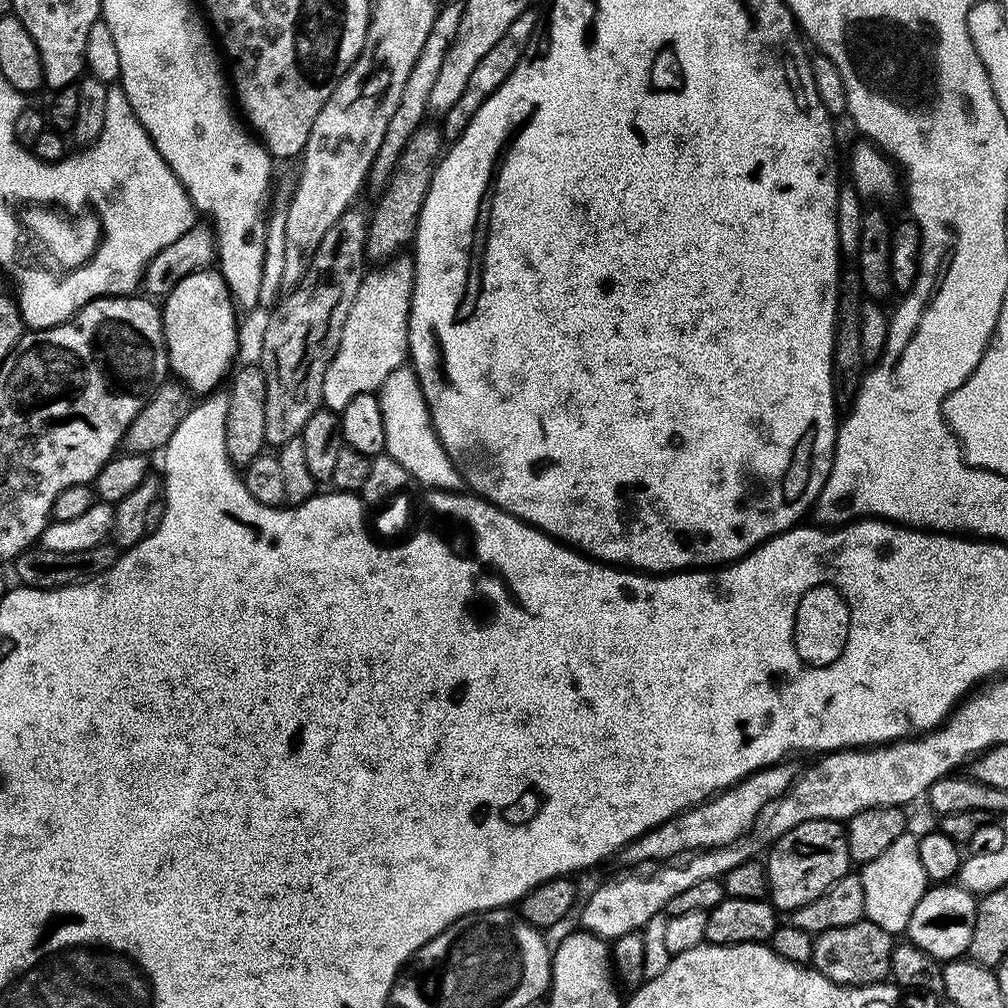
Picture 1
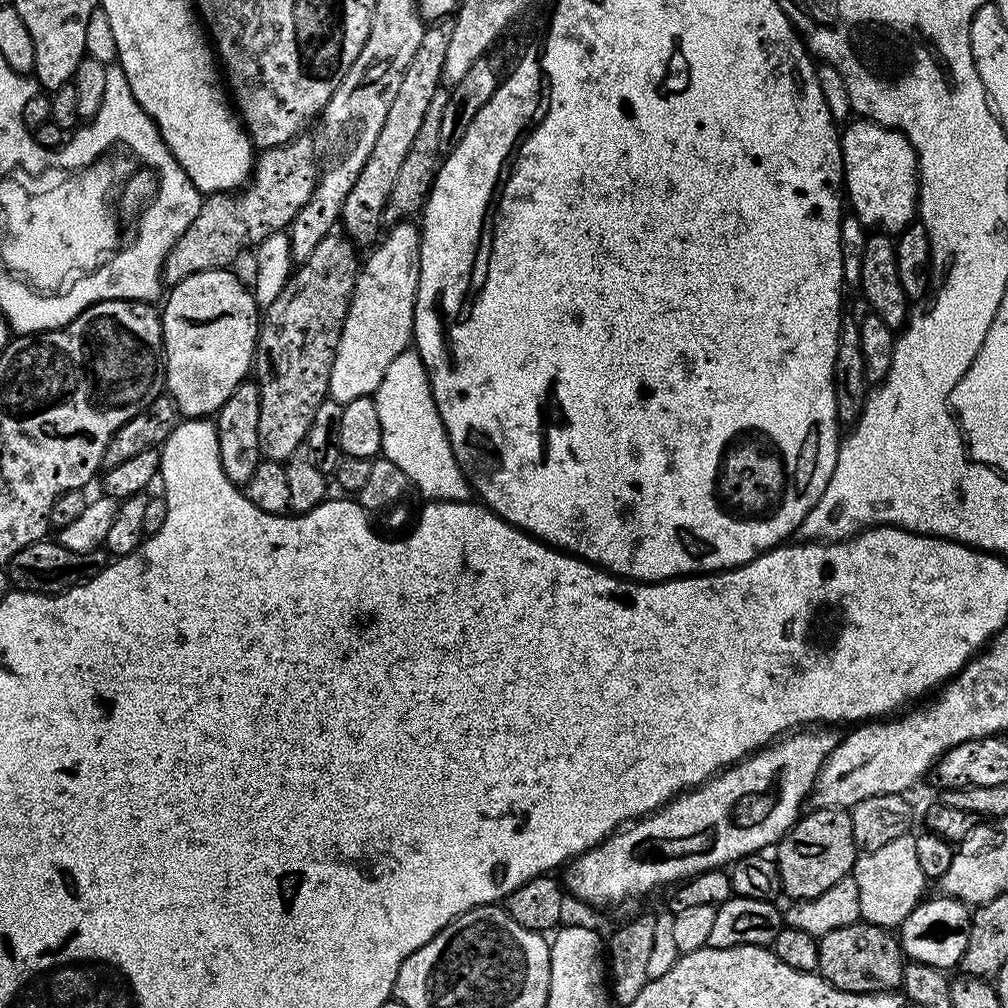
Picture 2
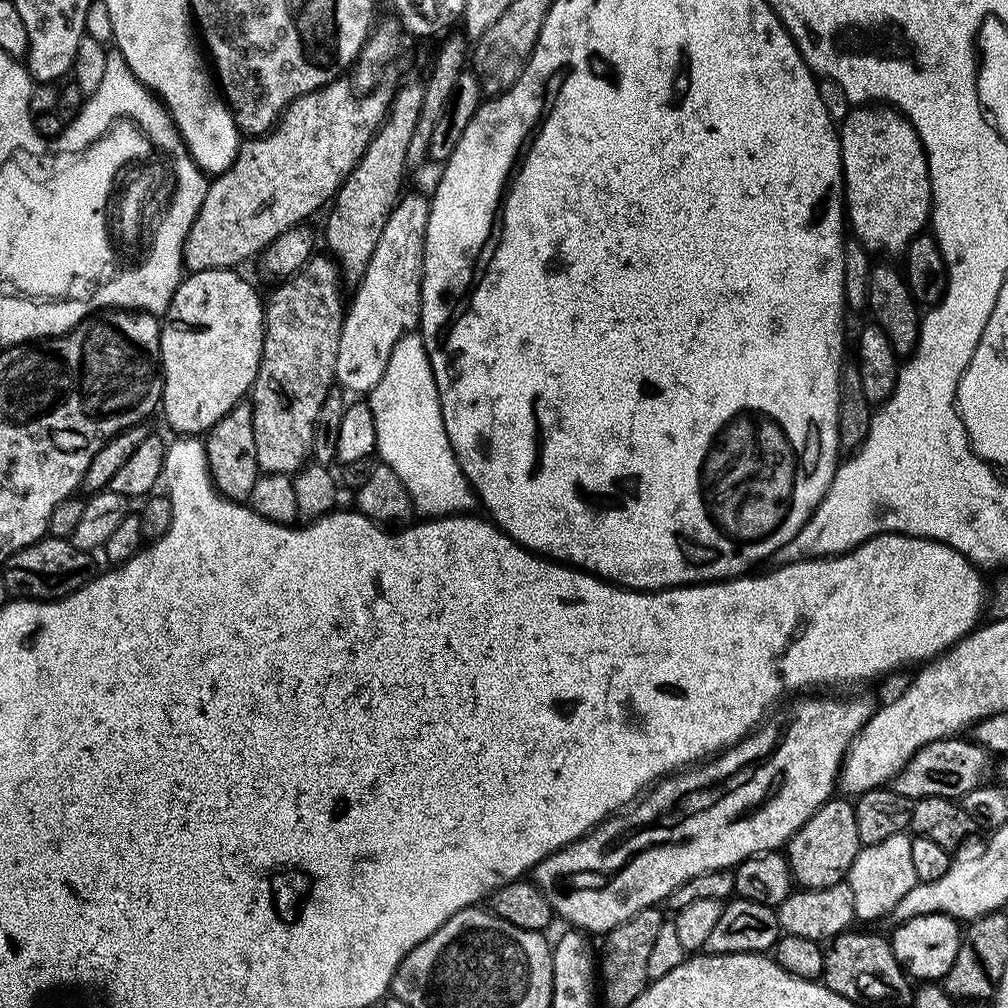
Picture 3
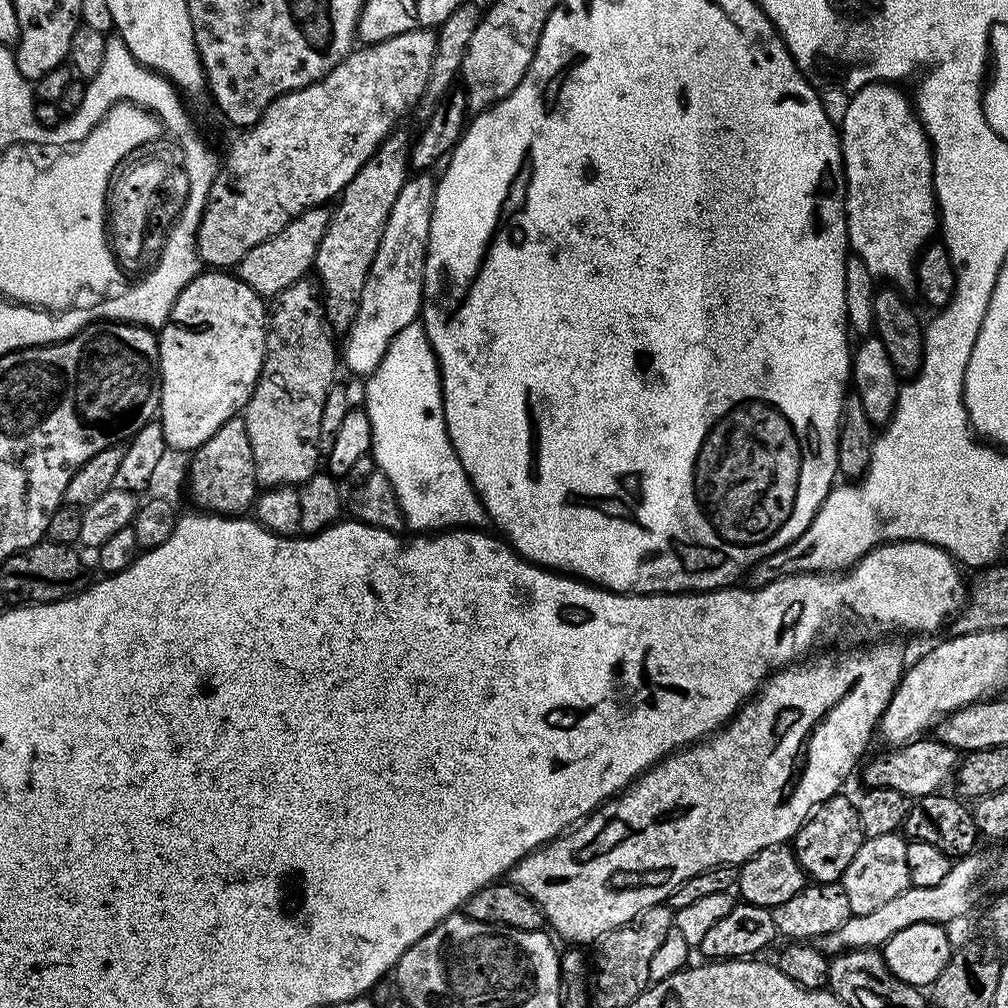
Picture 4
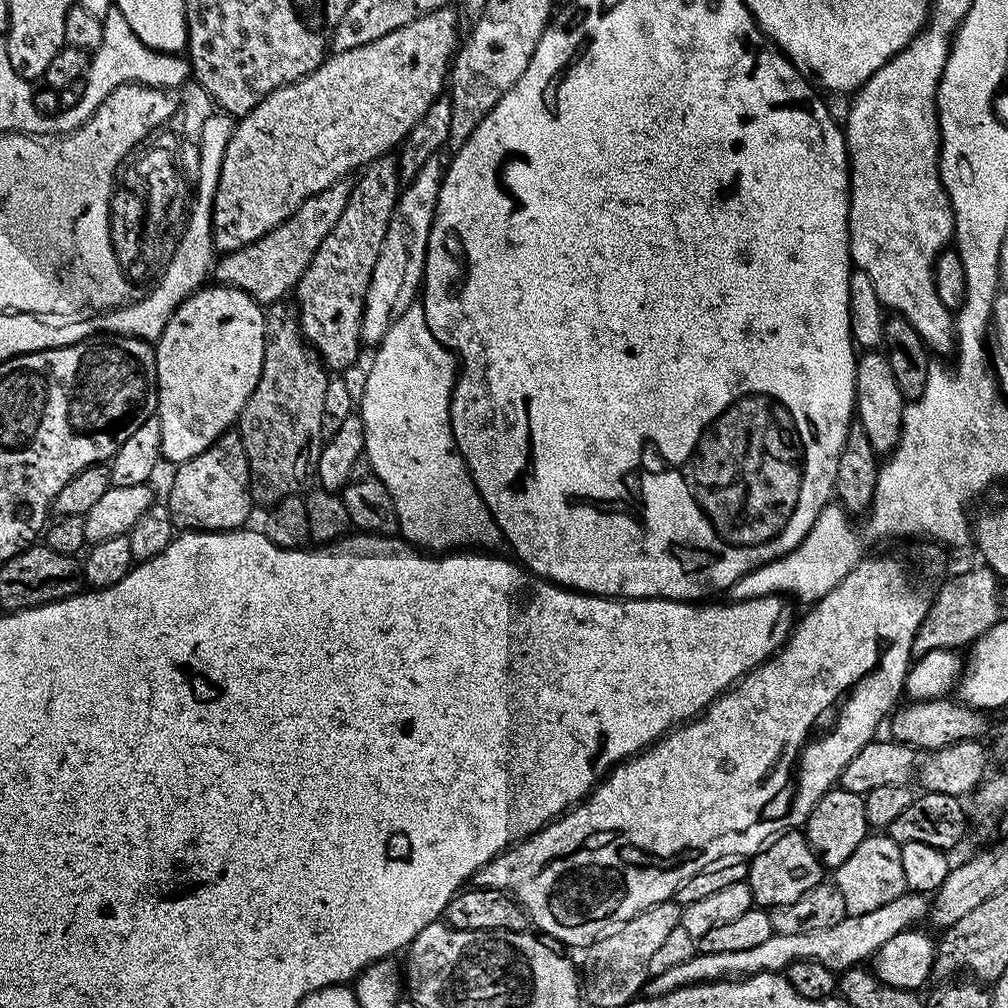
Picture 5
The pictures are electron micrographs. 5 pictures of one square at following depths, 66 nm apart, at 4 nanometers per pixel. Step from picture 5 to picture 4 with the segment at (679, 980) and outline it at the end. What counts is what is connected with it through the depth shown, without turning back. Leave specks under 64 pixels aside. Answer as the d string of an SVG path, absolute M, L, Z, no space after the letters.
M976 854L959 857L953 863L950 874L938 882L938 886L909 886L897 894L895 898L877 906L867 914L858 914L842 922L838 930L830 930L825 936L818 940L820 951L825 954L837 954L848 951L856 951L859 948L883 949L884 943L898 930L906 930L906 926L915 924L942 924L951 925L951 920L964 916L972 908L972 891L976 888L976 878L980 874L980 860Z

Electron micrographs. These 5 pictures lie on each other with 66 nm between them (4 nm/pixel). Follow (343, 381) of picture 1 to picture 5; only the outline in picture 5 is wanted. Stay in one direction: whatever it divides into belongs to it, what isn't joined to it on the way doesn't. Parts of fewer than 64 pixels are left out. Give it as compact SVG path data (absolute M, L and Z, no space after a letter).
M434 155L426 161L415 178L403 185L400 197L396 200L394 214L386 226L386 238L382 238L382 251L378 254L378 262L374 262L370 290L366 290L360 331L360 339L365 345L379 345L392 323L402 318L402 313L409 306L417 303L424 282L424 263L430 230L436 217L440 182L446 171L445 165L440 165L440 159L439 155Z

